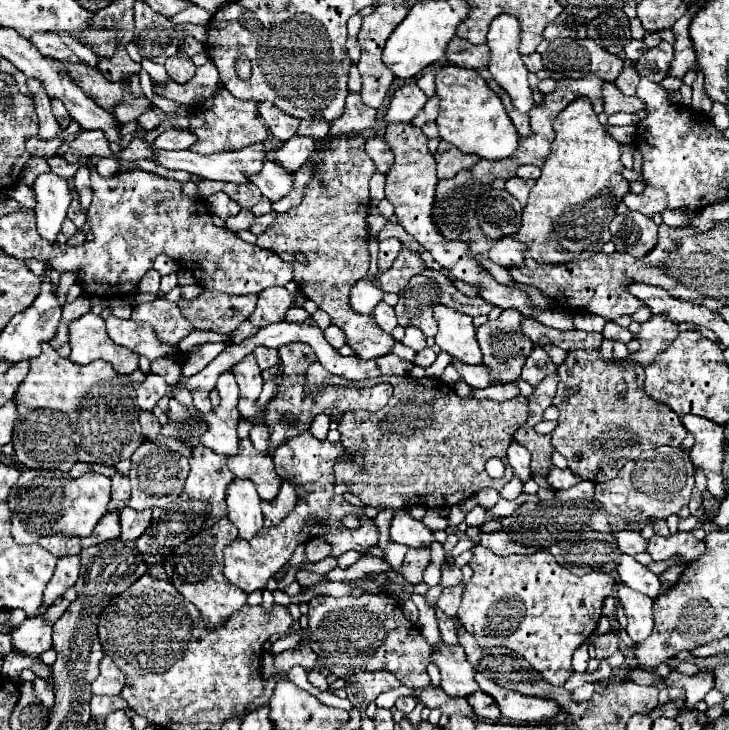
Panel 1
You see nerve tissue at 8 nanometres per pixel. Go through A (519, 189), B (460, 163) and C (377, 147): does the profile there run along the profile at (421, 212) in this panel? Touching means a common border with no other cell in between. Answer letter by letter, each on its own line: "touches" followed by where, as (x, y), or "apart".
A: apart
B: touches (435, 167)
C: touches (390, 151)

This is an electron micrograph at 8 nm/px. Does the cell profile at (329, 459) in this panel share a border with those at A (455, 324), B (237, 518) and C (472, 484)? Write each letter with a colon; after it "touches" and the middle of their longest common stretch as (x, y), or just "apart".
A: apart
B: touches (251, 537)
C: touches (337, 460)

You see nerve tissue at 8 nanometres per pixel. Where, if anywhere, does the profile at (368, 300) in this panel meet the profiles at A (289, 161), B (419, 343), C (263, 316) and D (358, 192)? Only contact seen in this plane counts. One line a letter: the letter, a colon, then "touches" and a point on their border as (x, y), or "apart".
A: apart
B: apart
C: apart
D: touches (350, 302)

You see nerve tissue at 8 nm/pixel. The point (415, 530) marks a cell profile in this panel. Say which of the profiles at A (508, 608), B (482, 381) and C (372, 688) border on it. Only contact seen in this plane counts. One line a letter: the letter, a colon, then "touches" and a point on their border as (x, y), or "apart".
A: apart
B: apart
C: apart

